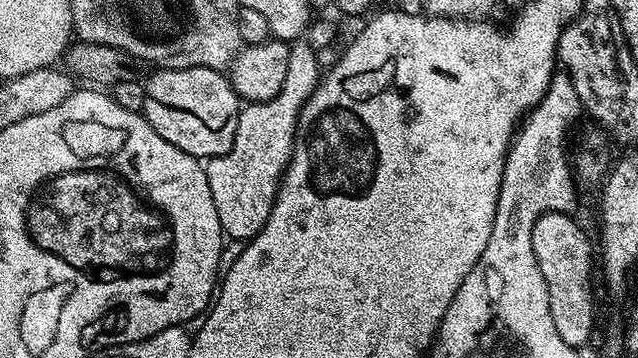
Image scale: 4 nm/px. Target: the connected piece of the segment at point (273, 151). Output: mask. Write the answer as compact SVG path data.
M295 40L291 45L290 63L287 65L286 79L279 94L268 102L251 103L243 106L239 115L238 129L234 133L234 145L225 155L215 155L204 163L206 181L210 181L210 197L214 197L214 209L218 209L218 221L229 240L250 241L266 225L274 209L276 195L288 162L292 159L292 150L296 144L296 125L304 107L322 78L319 52L311 46L309 40Z

